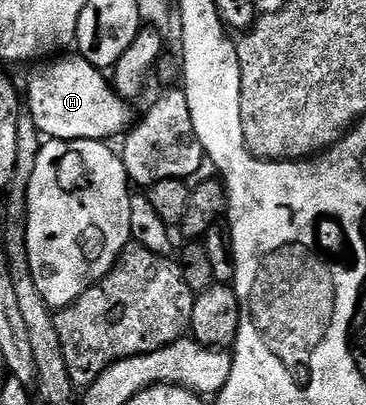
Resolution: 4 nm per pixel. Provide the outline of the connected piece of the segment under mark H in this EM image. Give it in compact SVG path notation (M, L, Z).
M68 54L57 60L41 65L32 76L26 92L26 108L30 110L35 126L47 139L62 141L109 141L110 138L125 135L134 124L133 108L127 101L117 95L105 73L86 62L79 54Z

